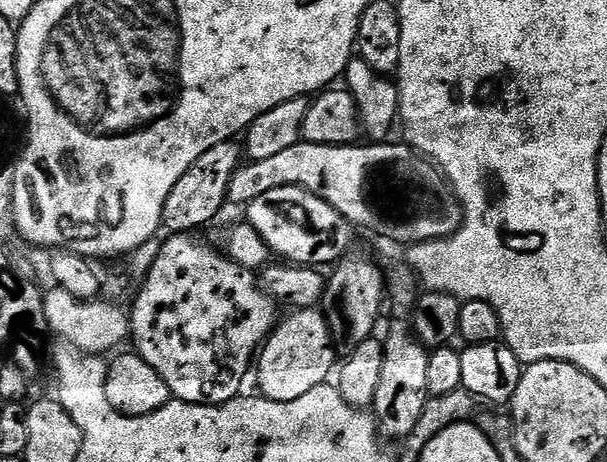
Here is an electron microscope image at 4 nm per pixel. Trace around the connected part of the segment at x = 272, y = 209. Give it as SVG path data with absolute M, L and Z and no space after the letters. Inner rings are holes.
M281 186L277 190L269 190L269 194L261 194L261 198L246 205L245 212L246 223L261 234L272 253L292 265L331 266L352 251L353 225L333 210L329 202L304 188Z

